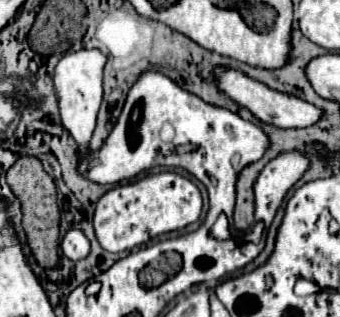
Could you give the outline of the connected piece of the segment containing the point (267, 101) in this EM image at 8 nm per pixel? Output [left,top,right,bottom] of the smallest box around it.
[213,69,323,129]

